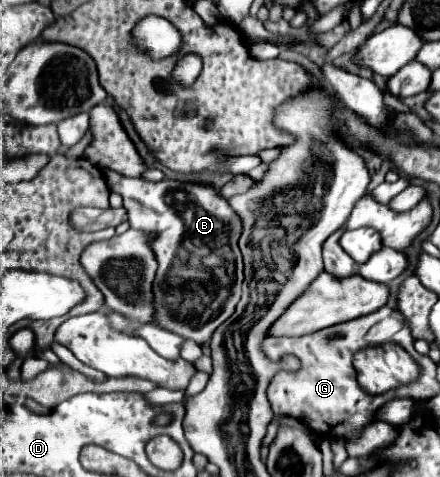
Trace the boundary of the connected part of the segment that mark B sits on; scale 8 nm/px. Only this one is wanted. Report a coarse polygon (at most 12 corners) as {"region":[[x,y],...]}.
{"region":[[104,169],[150,249],[158,327],[210,341],[242,295],[212,185]]}

